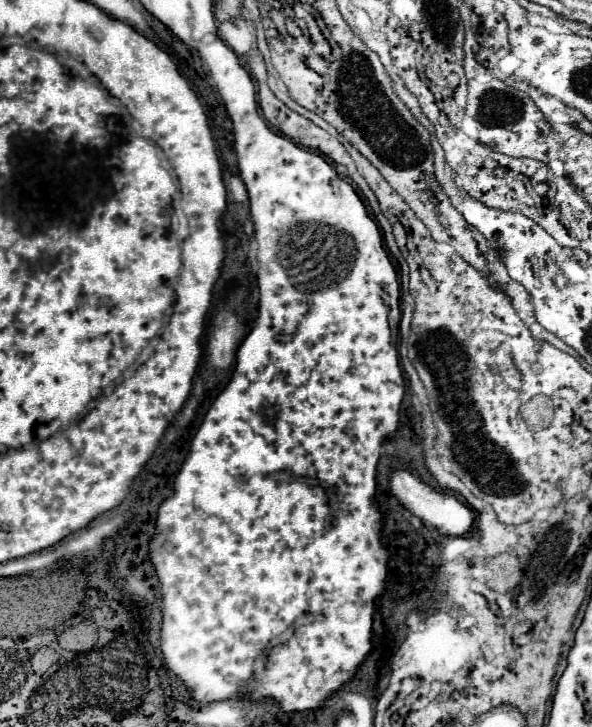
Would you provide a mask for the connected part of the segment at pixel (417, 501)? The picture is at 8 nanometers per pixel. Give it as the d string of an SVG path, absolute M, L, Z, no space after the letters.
M397 470L397 472L391 474L391 492L395 494L395 498L413 516L417 516L419 520L423 520L429 528L433 528L441 536L457 536L457 538L471 538L471 536L475 536L475 520L477 520L477 514L465 502L461 502L457 496L437 492L429 484L421 482L419 478L411 476L405 470Z

